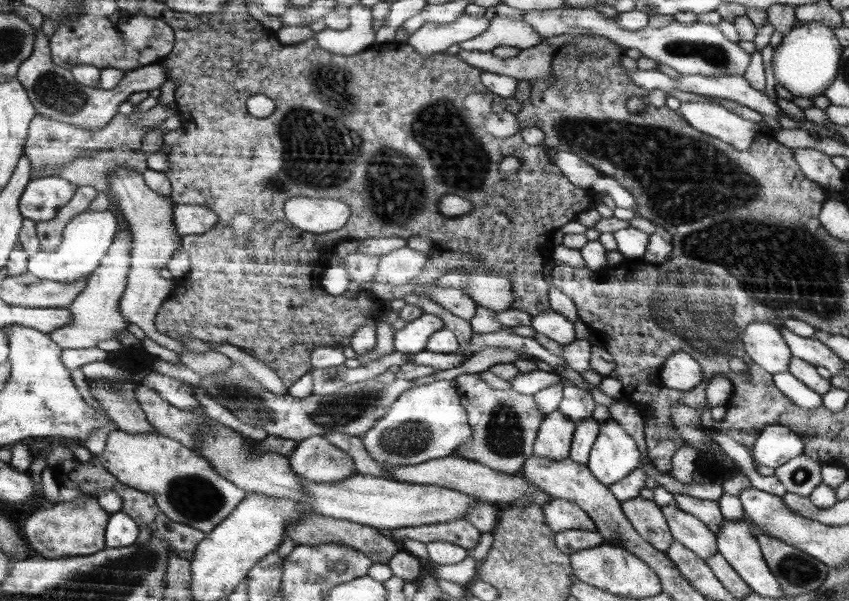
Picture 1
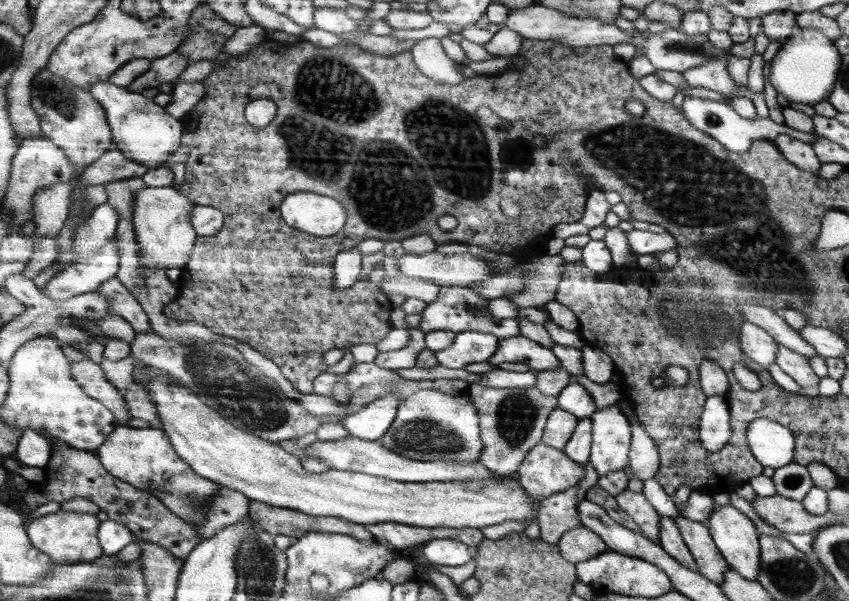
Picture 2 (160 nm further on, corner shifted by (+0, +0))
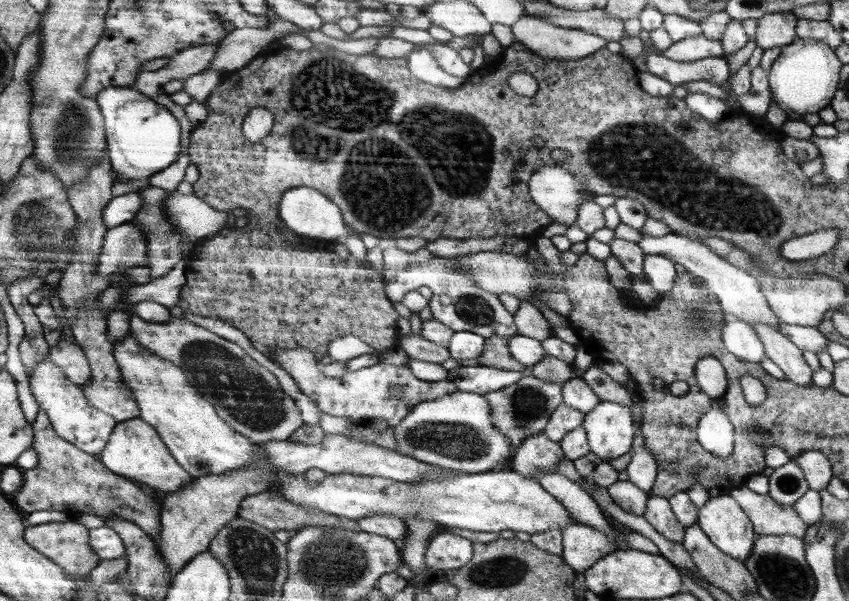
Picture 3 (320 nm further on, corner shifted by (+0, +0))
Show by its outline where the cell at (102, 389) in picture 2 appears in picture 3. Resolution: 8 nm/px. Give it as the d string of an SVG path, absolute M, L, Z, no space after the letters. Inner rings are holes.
M64 339L58 340L56 346L48 349L47 357L65 372L65 376L70 381L76 384L85 385L92 379L89 359L84 350L74 343Z

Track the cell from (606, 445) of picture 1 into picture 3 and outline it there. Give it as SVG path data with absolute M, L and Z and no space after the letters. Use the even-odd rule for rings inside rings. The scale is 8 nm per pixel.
M600 401L585 414L583 427L589 449L605 461L618 458L633 446L633 413L622 403Z

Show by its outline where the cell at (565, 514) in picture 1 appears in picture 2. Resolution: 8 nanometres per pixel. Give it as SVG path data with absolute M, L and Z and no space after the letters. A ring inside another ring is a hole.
M588 460L583 465L584 478L580 483L575 484L573 487L567 488L564 492L559 492L550 496L547 496L542 500L541 506L539 506L538 516L536 521L540 525L540 539L546 541L550 545L558 545L561 537L566 532L573 531L574 528L582 527L581 514L578 513L578 506L580 502L585 498L587 494L587 488L597 485L599 474L596 472L595 466Z

